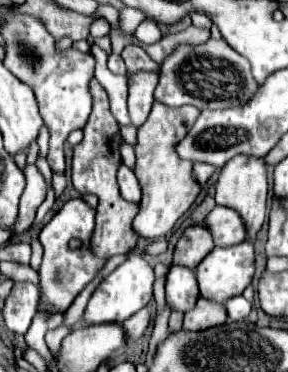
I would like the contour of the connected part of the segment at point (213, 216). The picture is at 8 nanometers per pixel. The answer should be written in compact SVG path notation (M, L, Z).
M215 206L213 212L209 212L209 216L205 218L205 222L211 228L215 246L227 248L227 246L235 246L247 238L245 222L233 208Z

